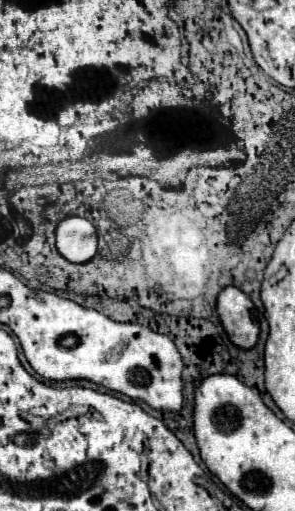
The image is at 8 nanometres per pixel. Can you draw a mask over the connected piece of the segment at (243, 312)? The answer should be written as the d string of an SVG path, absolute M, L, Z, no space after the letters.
M229 285L219 293L217 313L229 339L241 349L251 349L259 337L259 325L251 319L251 307L253 301L249 295L235 285Z

